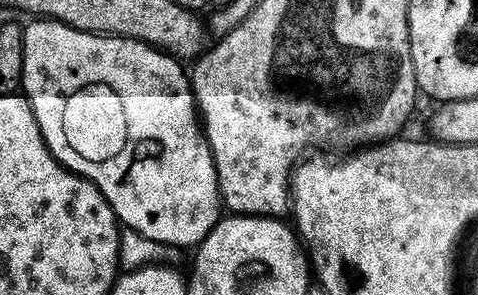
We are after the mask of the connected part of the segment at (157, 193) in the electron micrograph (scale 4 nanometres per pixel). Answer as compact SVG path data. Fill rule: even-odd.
M49 18L30 22L22 28L21 89L53 157L92 182L126 228L178 249L199 245L220 220L222 203L214 157L199 124L193 91L182 64L144 41L81 32Z

